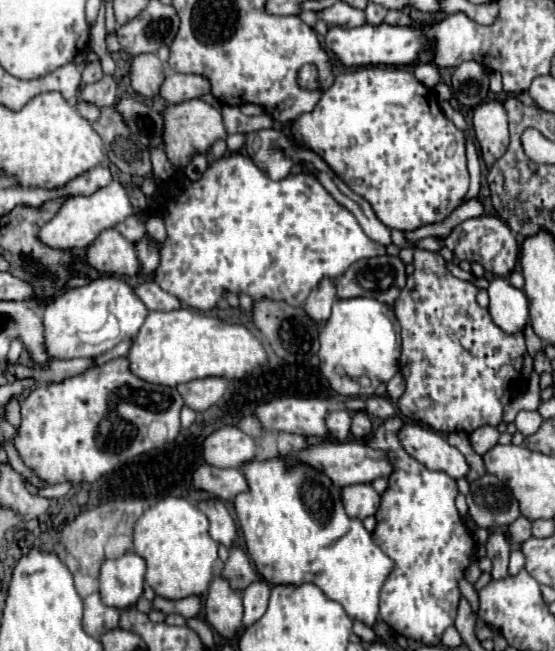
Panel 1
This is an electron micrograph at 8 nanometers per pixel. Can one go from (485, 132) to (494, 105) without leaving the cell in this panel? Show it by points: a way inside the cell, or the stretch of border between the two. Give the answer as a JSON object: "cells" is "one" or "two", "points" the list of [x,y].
{"cells":"one","points":[[490,119]]}

